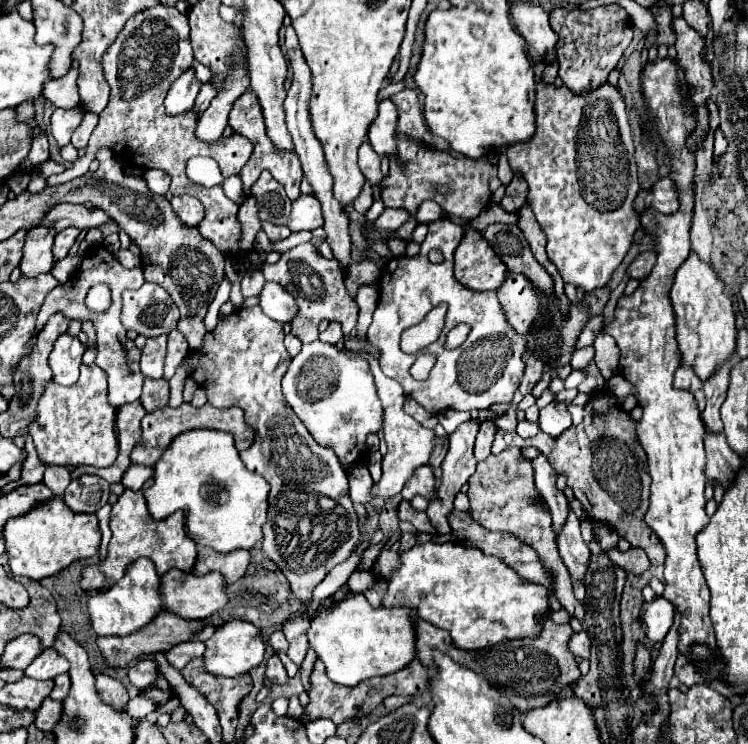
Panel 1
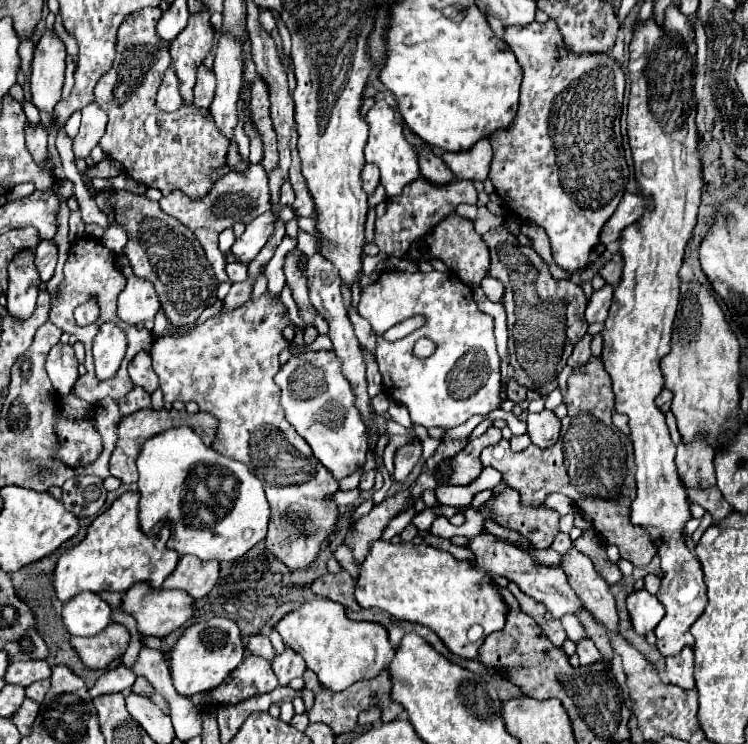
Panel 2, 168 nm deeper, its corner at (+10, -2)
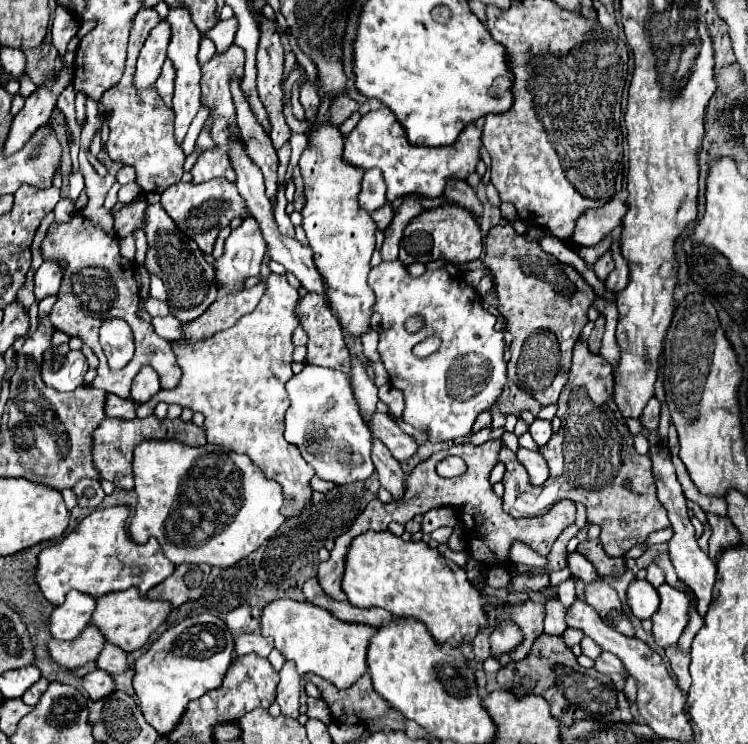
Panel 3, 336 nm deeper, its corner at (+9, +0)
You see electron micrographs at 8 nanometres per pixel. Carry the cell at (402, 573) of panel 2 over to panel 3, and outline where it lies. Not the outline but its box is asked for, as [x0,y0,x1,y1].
[343,530,489,650]

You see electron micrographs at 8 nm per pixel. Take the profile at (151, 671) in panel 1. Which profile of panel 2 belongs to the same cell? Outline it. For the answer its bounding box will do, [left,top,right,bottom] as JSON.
[90,666,134,696]

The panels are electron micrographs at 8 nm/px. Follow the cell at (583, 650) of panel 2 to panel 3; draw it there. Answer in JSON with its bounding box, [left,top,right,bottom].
[593,652,627,676]

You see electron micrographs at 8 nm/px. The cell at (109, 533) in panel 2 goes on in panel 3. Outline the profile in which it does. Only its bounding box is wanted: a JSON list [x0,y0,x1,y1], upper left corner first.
[37,506,175,604]

